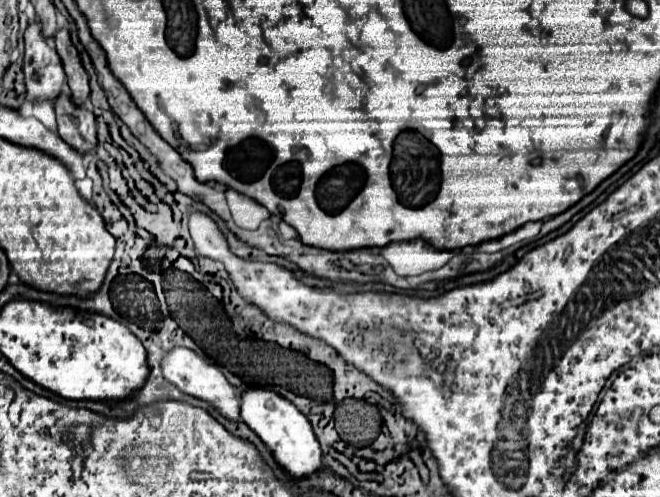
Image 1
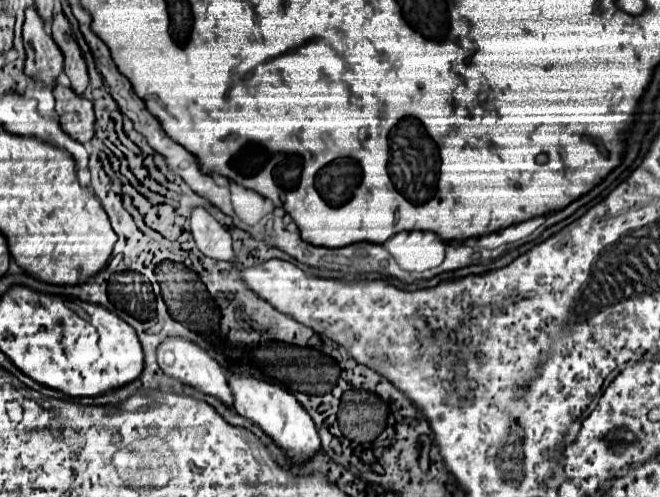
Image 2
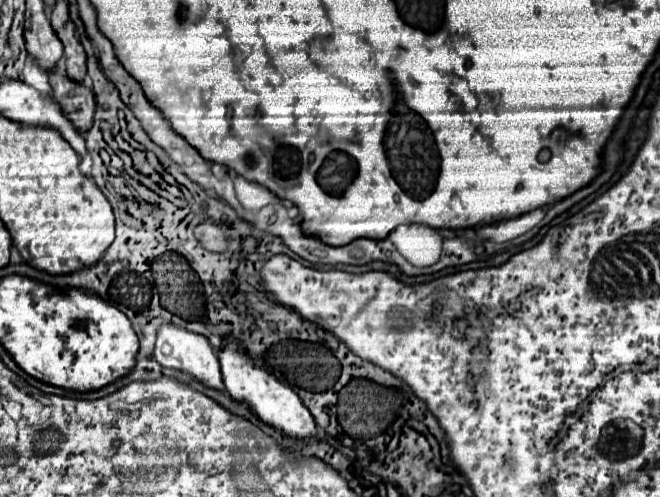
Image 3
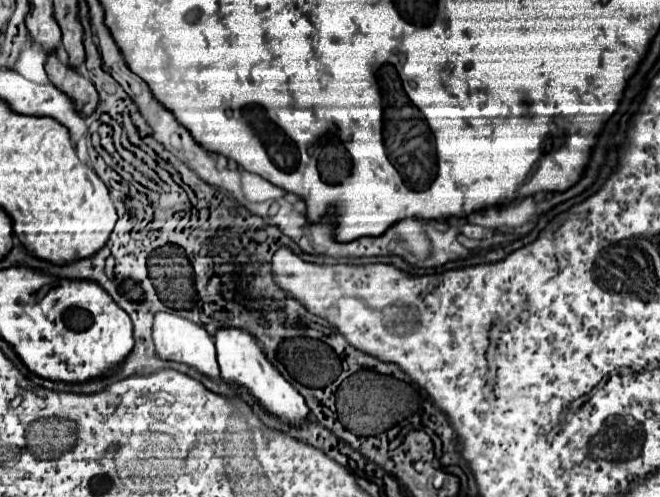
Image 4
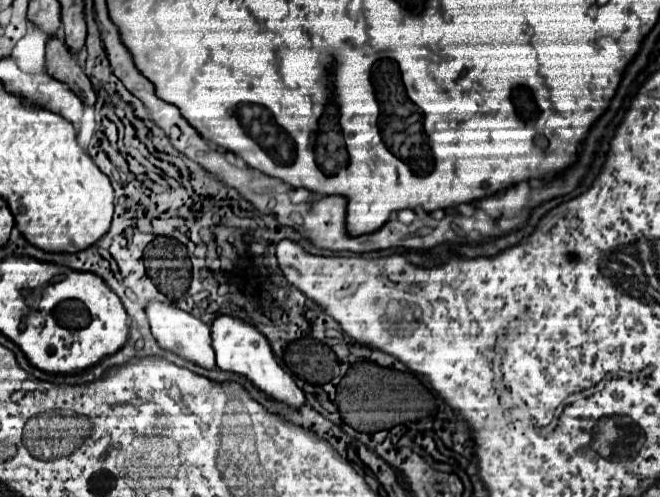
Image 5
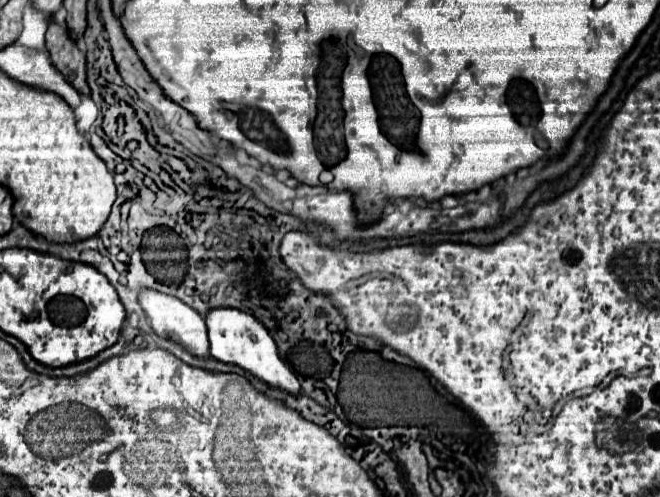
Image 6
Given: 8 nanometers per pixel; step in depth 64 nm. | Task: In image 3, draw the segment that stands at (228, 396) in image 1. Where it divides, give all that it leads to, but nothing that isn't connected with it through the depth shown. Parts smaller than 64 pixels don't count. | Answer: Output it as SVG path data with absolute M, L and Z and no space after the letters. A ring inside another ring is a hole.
M162 322L162 326L158 328L156 334L156 350L154 350L154 358L166 366L166 368L178 368L184 370L188 374L192 374L194 378L198 378L200 382L204 382L210 388L218 388L224 390L222 384L222 374L220 374L220 362L218 356L210 344L210 340L202 334L196 334L192 330L186 330L182 326L170 324L170 322Z

